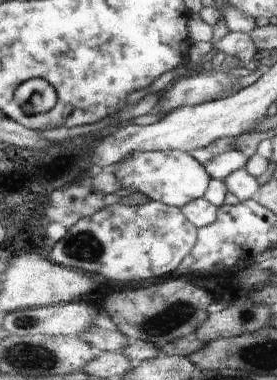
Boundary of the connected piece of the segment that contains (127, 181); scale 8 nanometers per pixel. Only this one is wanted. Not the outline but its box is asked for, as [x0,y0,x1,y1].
[115,150,210,208]

